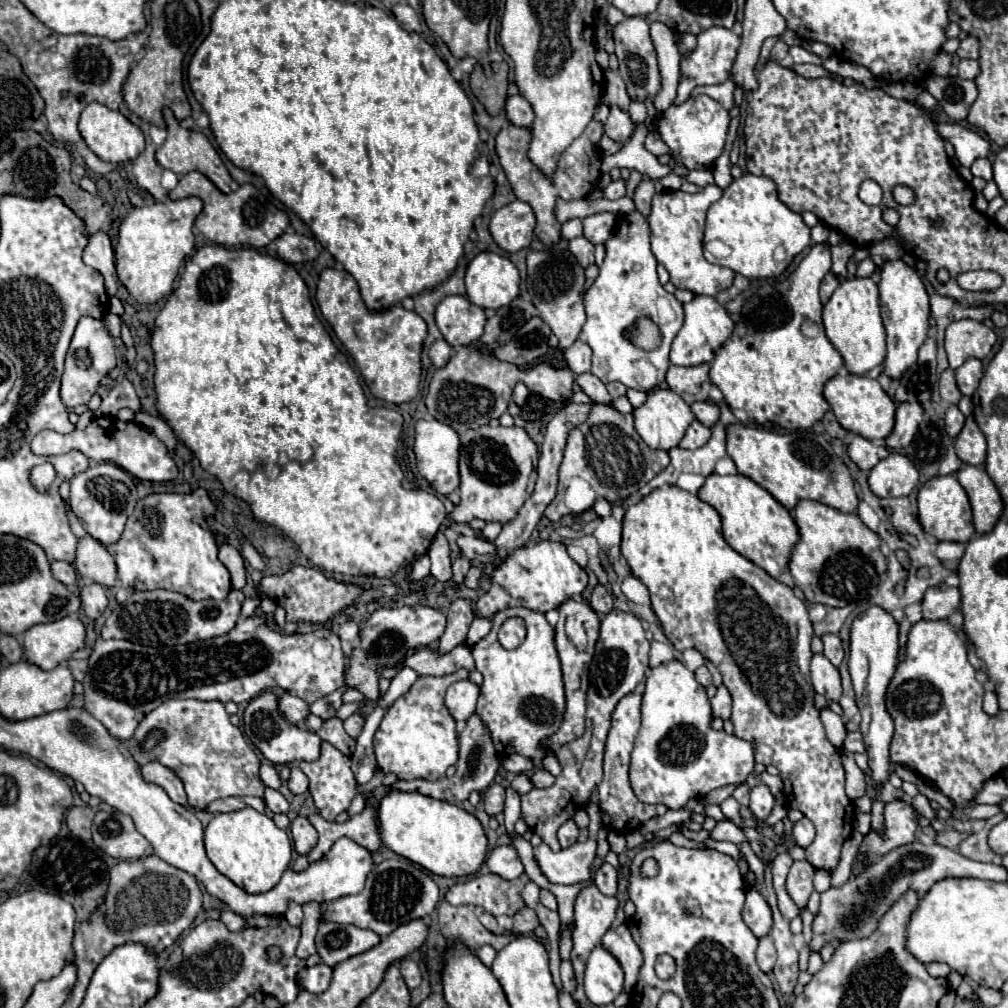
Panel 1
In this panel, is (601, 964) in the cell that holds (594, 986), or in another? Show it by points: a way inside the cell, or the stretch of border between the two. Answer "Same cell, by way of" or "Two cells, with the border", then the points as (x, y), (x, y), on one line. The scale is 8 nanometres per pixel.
Same cell, by way of (593, 972)

